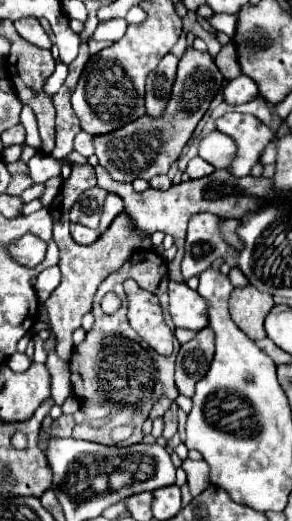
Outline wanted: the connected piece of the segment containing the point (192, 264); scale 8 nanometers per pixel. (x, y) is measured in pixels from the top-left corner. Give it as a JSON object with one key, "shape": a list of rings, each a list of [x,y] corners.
{"shape":[[[197,213],[189,221],[185,257],[181,263],[181,273],[185,279],[209,269],[217,257],[223,257],[229,267],[237,267],[233,247],[221,233],[221,221],[223,219],[213,213]]]}

